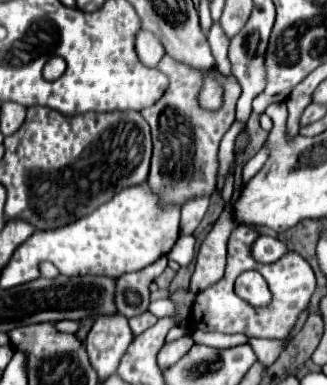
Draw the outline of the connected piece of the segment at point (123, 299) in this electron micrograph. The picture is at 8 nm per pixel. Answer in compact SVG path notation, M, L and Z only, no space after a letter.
M160 257L152 265L120 277L120 283L116 287L116 305L124 317L134 317L148 309L150 303L148 285L166 269L166 263L168 259Z

